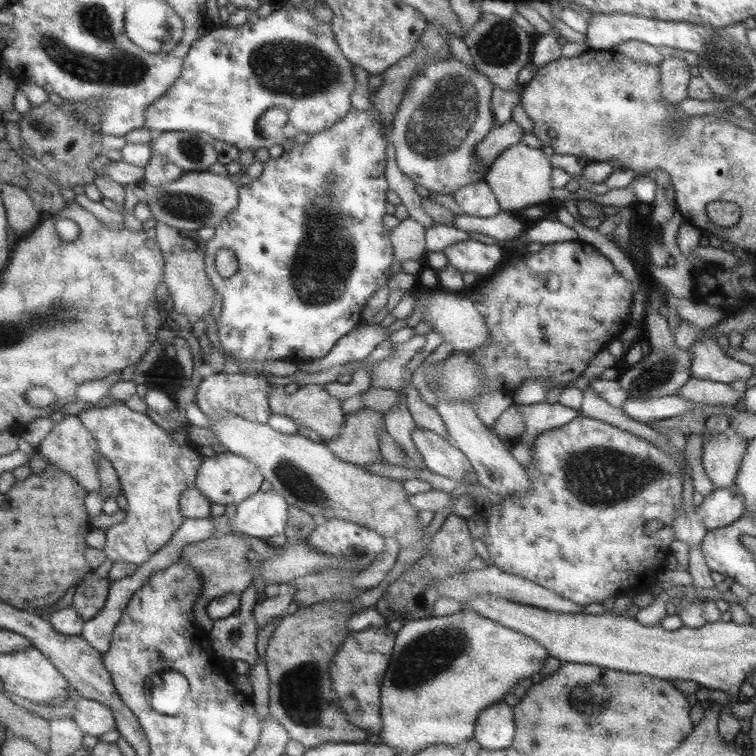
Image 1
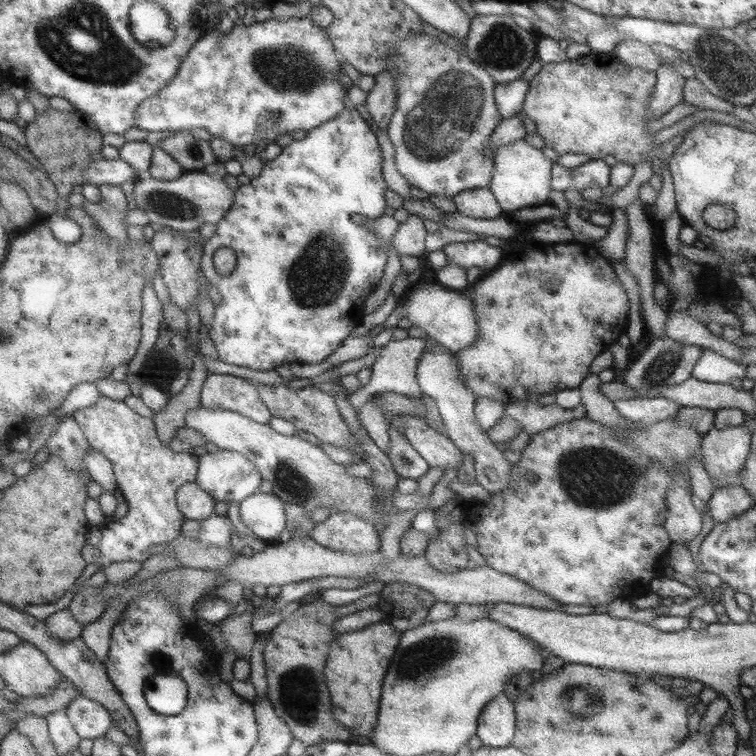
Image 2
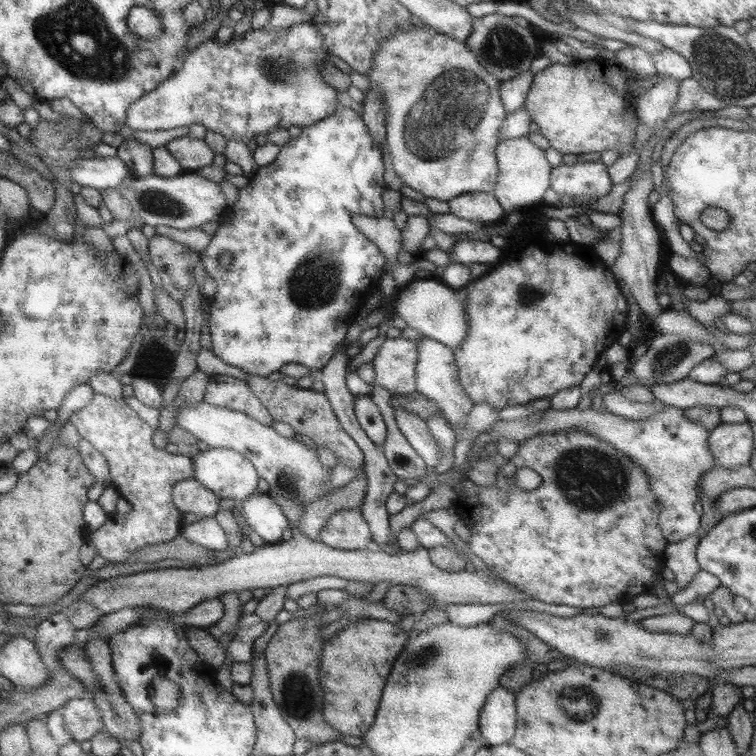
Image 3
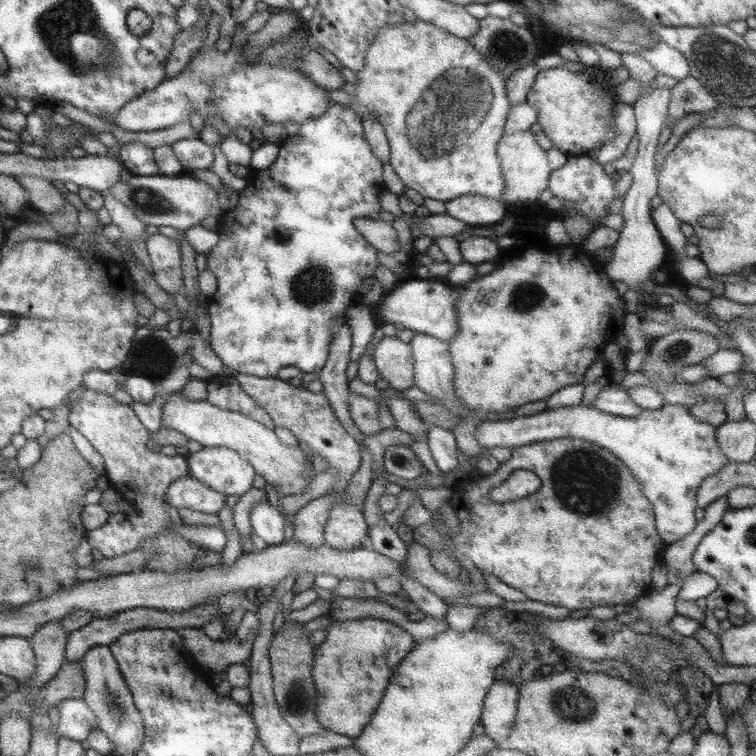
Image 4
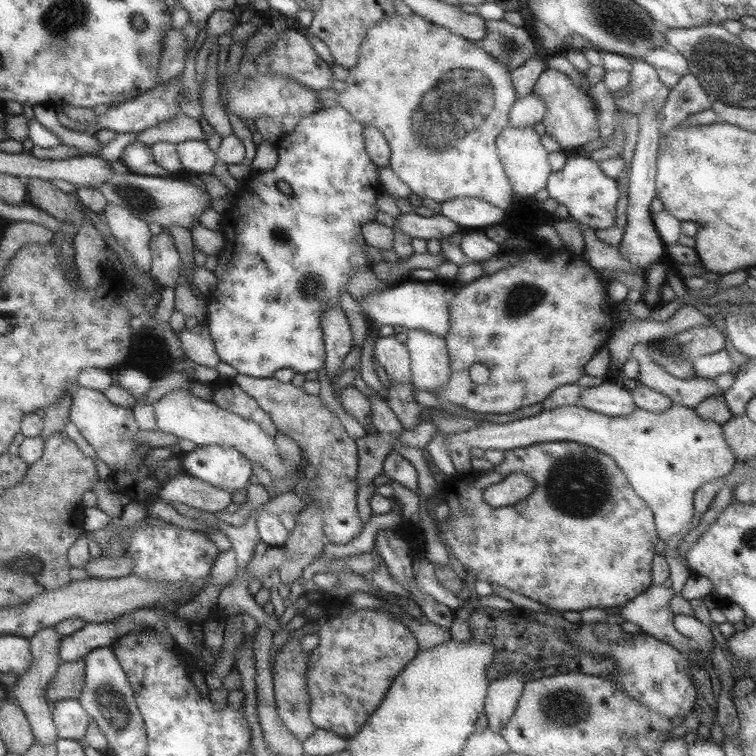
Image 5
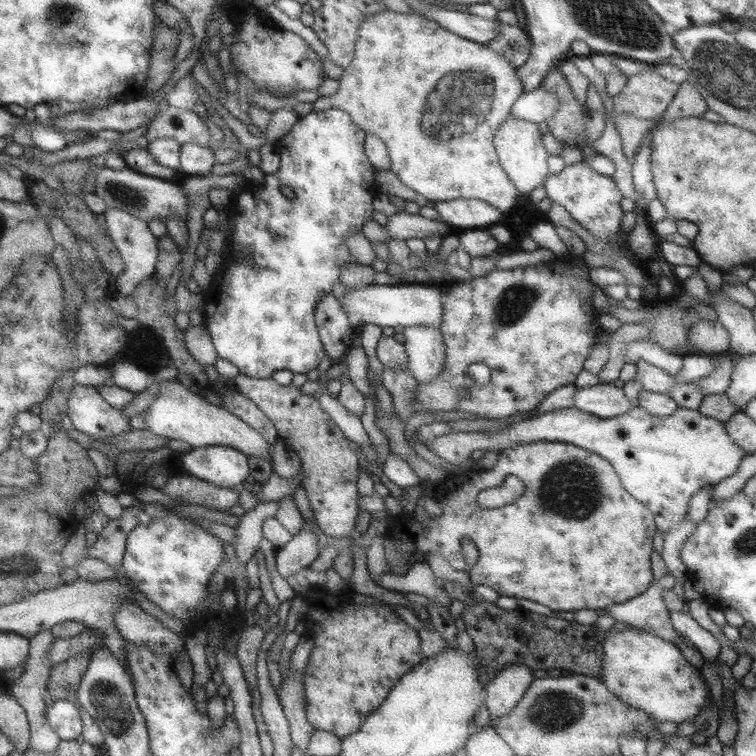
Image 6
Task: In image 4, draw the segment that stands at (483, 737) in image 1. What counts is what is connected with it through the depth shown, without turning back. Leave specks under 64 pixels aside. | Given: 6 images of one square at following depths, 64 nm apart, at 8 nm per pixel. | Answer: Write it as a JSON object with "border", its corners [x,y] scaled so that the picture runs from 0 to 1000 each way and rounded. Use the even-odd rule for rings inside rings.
{"border":[[[656,901],[646,914],[636,942],[640,967],[653,983],[669,980],[684,946],[687,909],[679,902]]]}

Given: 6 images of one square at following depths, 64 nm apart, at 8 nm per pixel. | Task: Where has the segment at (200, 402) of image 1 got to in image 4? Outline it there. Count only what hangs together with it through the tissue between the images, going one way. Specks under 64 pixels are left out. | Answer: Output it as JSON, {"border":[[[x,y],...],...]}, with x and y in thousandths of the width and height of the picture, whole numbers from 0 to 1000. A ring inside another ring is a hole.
{"border":[[[282,496],[274,504],[274,517],[272,530],[278,532],[278,536],[324,548],[345,558],[352,566],[362,567],[361,553],[324,519],[310,496]]]}

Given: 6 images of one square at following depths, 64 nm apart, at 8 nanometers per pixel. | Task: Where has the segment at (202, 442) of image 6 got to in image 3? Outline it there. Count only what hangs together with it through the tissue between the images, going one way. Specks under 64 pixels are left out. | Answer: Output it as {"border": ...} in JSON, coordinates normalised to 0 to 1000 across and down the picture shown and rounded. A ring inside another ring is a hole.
{"border":[[[265,532],[257,538],[237,540],[234,563],[280,593],[302,593],[320,601],[335,611],[343,631],[356,639],[356,652],[364,656],[405,668],[421,664],[421,660],[447,647],[435,642],[439,620],[426,614],[417,593],[410,593],[392,578],[376,578],[360,563],[352,563],[321,545]]]}

